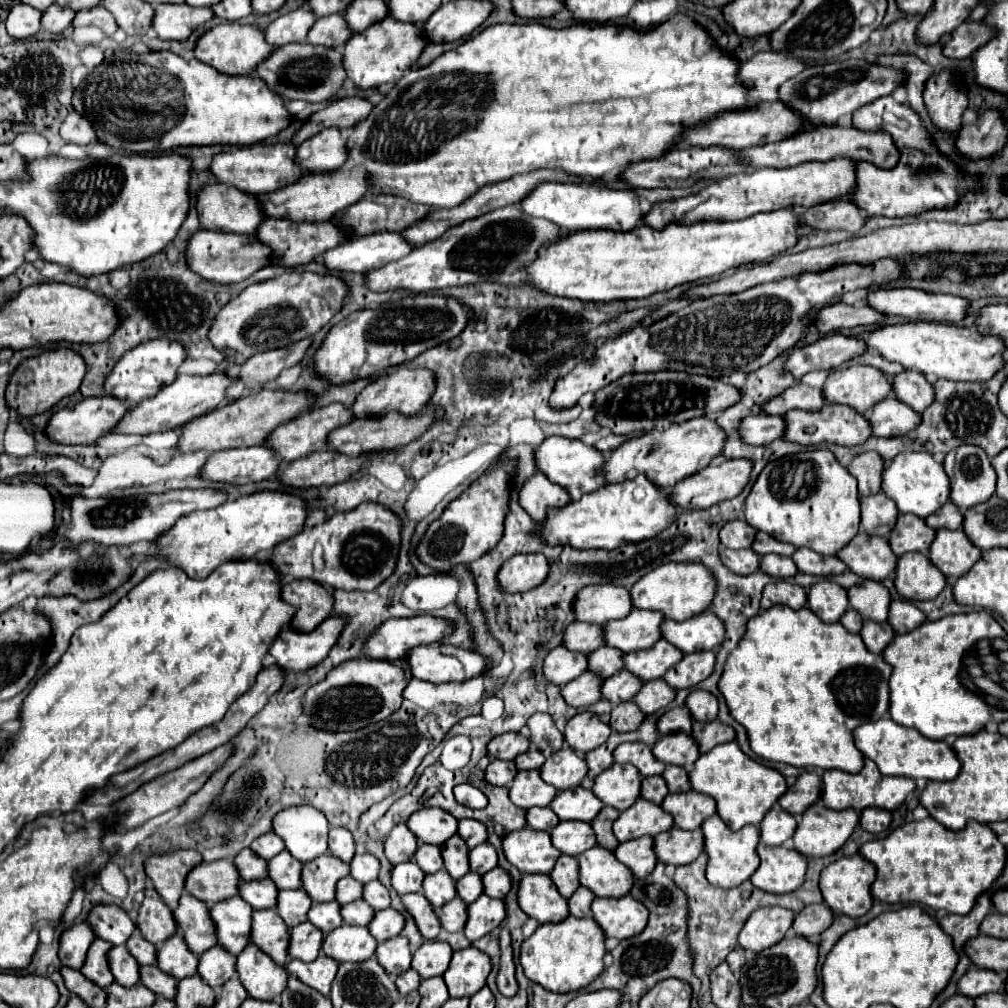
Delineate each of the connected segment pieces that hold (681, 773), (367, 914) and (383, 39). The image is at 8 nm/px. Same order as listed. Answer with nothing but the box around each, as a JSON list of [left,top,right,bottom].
[[662,765,690,793],[342,899,376,925],[344,17,428,89]]

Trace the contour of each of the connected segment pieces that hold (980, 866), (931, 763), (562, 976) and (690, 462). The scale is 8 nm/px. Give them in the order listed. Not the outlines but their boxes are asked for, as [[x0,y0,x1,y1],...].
[[860,819,1006,915],[854,719,958,781],[520,915,606,993],[606,417,726,489]]

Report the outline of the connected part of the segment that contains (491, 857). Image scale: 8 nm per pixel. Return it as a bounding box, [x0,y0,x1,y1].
[470,843,498,875]

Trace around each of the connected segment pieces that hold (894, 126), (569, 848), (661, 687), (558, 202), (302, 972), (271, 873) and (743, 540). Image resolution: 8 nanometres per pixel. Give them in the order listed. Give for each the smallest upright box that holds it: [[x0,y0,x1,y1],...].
[[852,97,982,217],[552,821,596,857],[634,679,676,715],[522,183,646,231],[286,955,338,995],[268,851,302,889],[720,519,758,549]]

